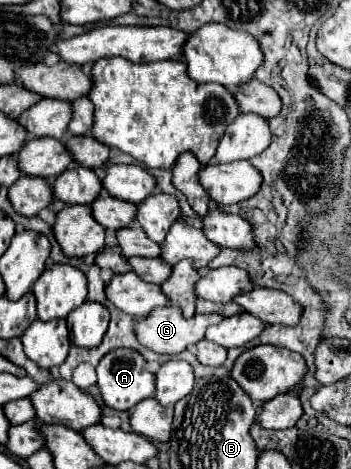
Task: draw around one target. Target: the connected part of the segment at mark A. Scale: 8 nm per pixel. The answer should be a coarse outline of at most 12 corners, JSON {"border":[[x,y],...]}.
{"border":[[132,348],[98,364],[106,406],[130,410],[154,394],[154,374]]}

